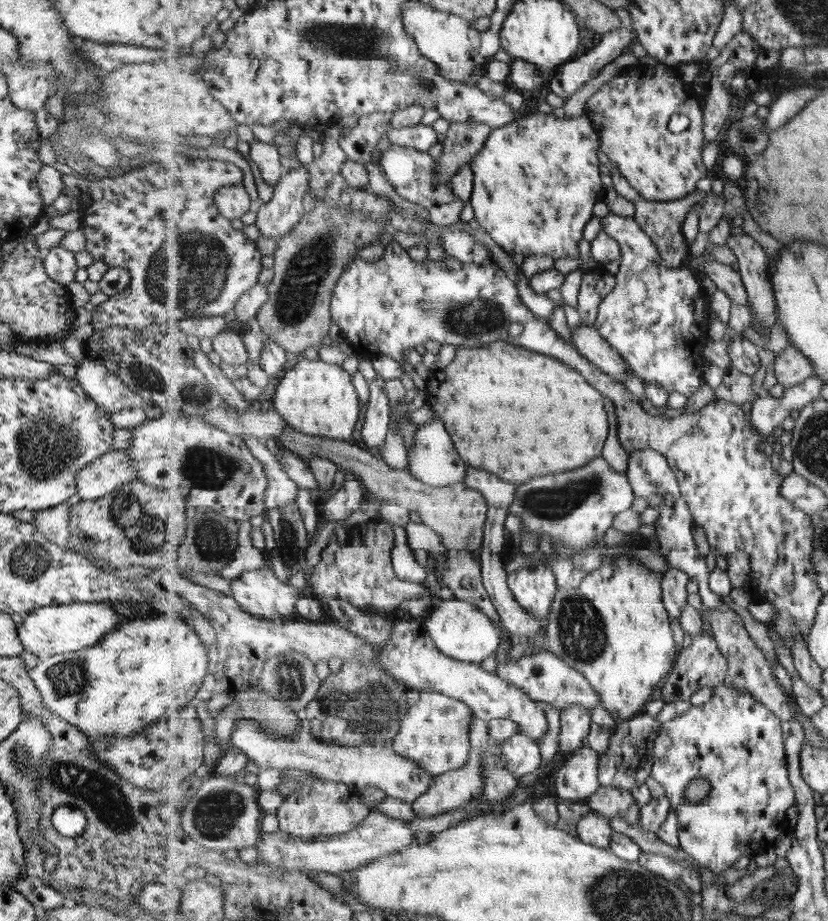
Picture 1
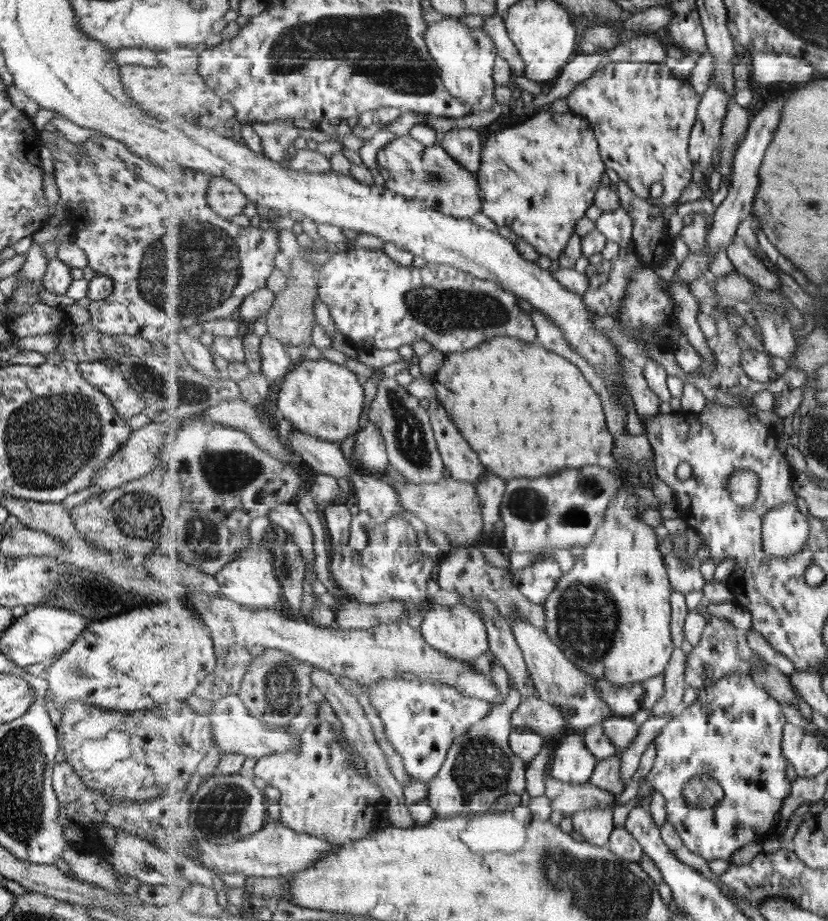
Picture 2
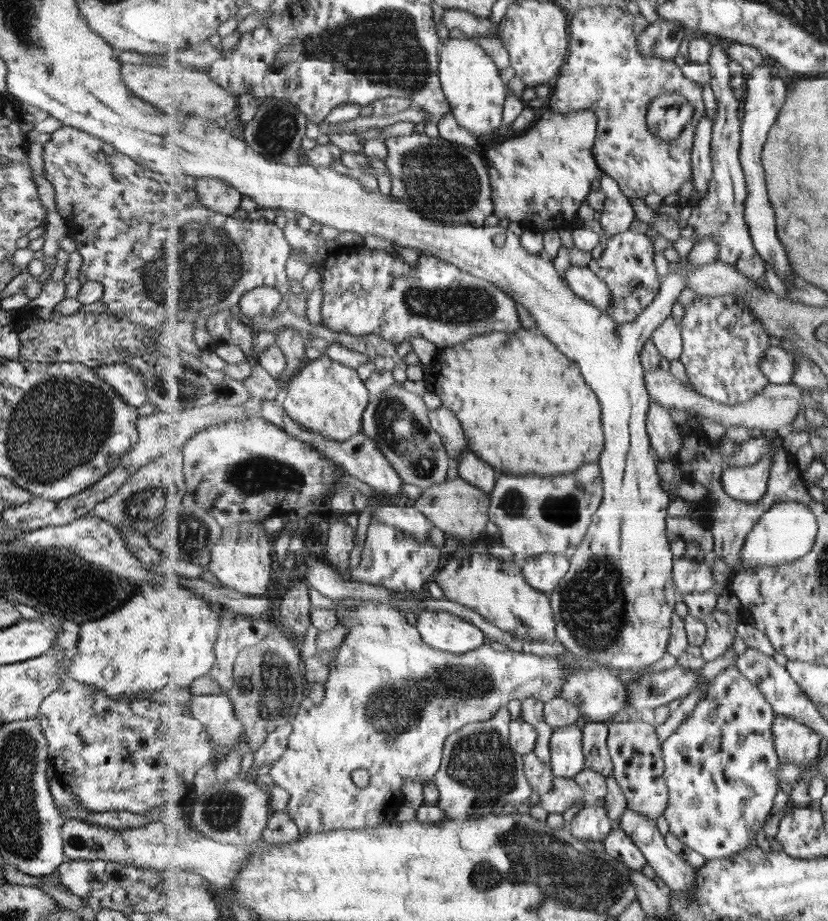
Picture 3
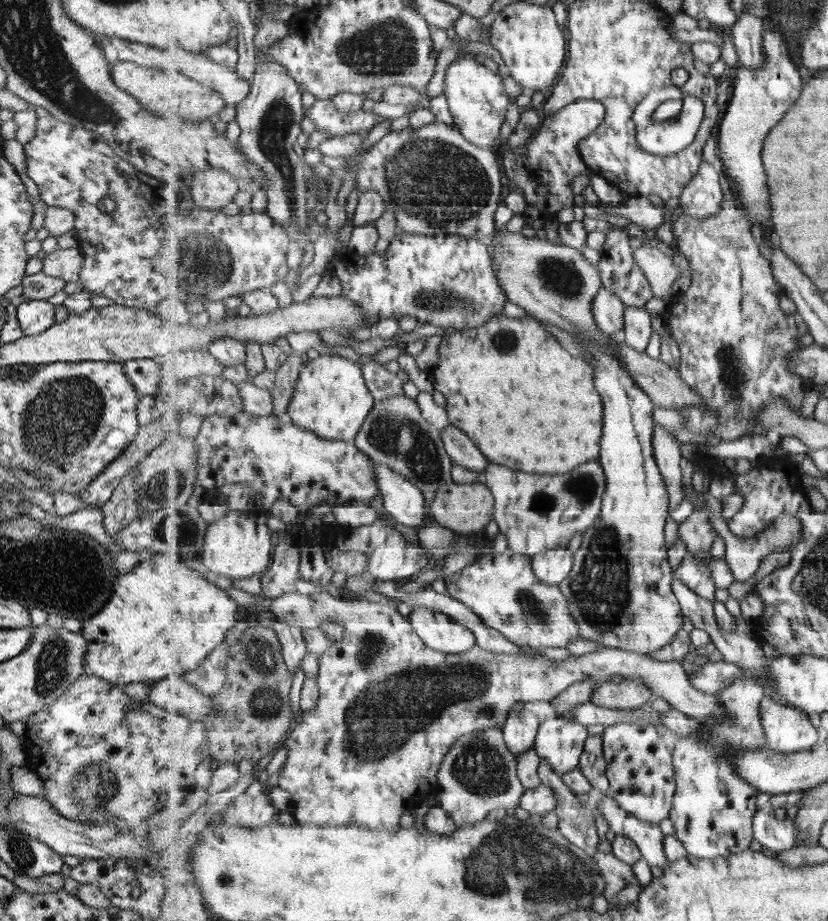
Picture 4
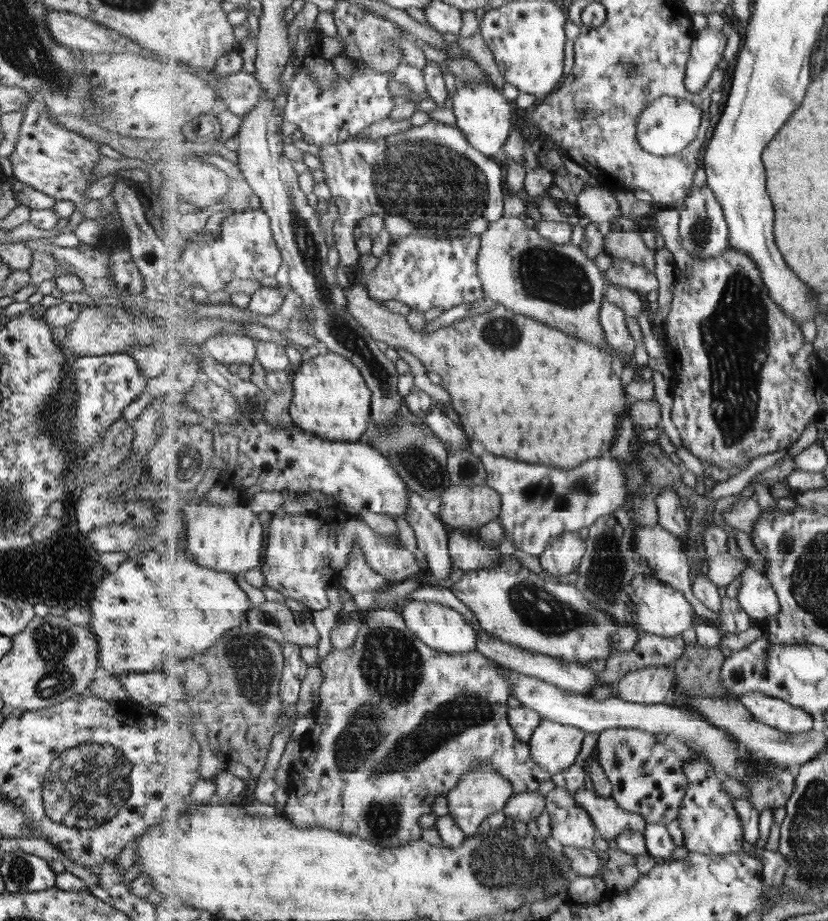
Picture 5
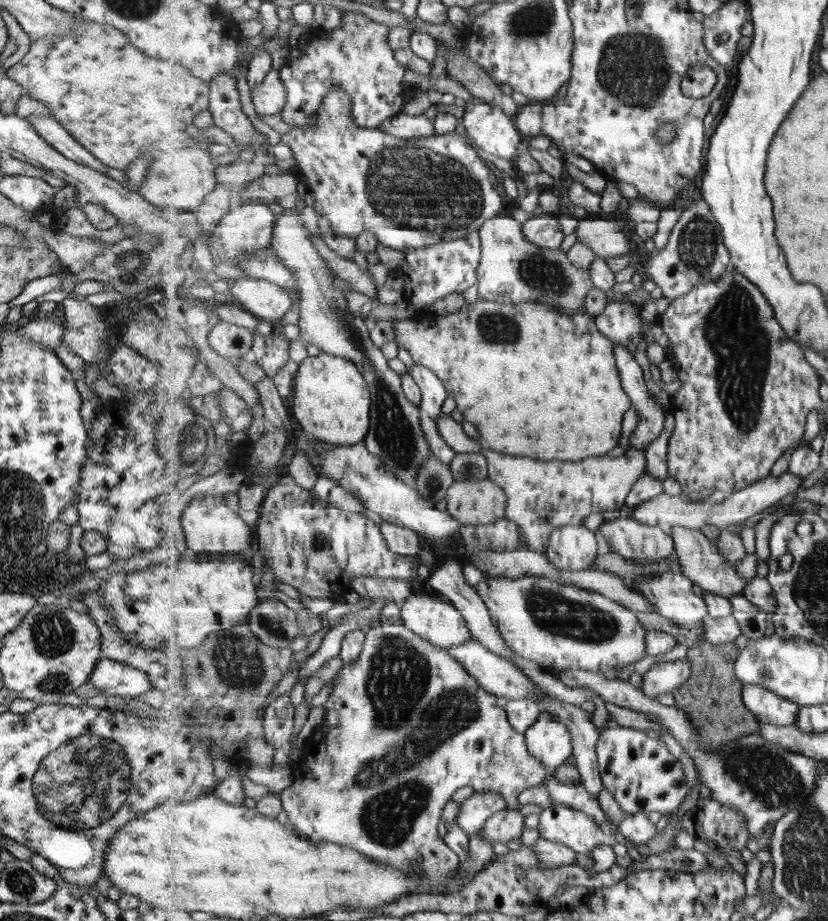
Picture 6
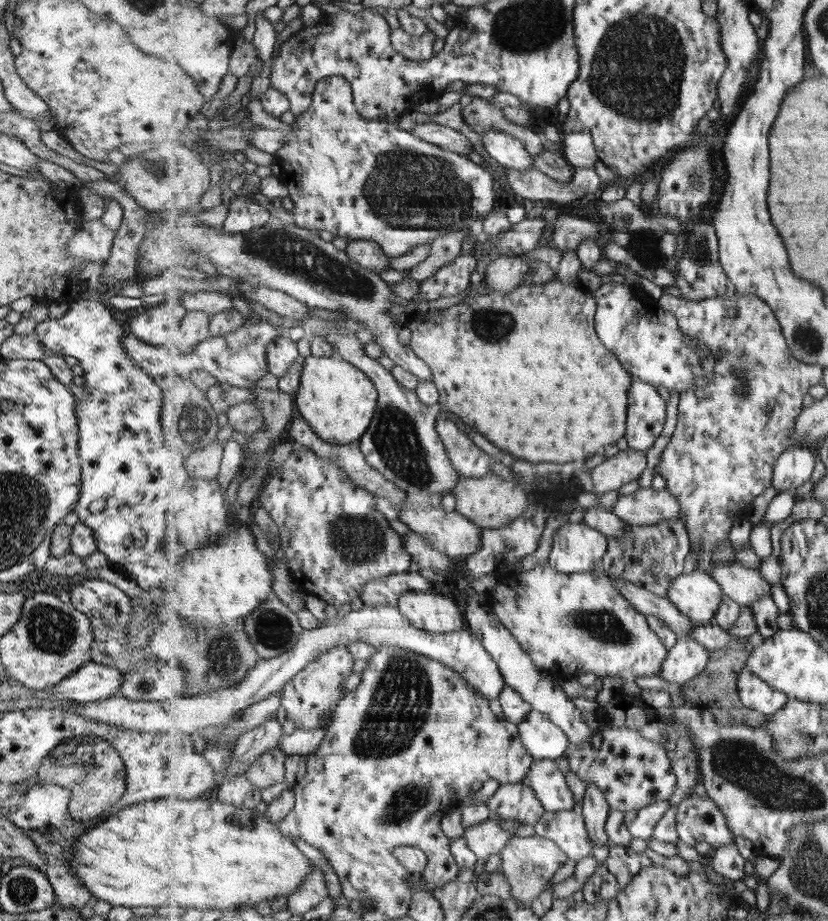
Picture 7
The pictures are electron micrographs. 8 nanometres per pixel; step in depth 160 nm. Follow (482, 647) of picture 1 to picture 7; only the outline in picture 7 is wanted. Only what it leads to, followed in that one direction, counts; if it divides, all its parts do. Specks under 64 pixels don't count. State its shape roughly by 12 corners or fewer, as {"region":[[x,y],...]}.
{"region":[[431,591],[398,600],[410,623],[459,632],[467,622],[453,600]]}

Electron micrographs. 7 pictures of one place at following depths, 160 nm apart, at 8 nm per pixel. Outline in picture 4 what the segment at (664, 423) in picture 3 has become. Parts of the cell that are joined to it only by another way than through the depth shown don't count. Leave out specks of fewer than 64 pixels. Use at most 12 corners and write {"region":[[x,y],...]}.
{"region":[[655,425],[654,454],[670,514],[683,502],[681,444]]}

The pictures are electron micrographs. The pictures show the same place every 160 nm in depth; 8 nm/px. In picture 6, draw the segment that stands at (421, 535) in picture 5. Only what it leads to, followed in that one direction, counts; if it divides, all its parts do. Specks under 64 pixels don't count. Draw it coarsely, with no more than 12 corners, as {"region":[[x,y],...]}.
{"region":[[452,560],[429,584],[465,617],[475,640],[513,664],[489,607]]}

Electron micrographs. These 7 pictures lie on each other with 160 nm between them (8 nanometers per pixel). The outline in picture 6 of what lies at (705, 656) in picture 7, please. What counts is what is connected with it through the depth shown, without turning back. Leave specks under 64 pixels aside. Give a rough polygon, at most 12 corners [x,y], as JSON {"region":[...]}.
{"region":[[690,658],[655,663],[641,688],[651,698],[672,692],[693,675]]}

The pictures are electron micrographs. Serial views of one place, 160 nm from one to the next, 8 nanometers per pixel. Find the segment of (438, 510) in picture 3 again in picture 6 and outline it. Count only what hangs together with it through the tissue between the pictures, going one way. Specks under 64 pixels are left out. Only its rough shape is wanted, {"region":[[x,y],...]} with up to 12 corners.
{"region":[[454,481],[446,494],[461,524],[505,516],[502,486]]}

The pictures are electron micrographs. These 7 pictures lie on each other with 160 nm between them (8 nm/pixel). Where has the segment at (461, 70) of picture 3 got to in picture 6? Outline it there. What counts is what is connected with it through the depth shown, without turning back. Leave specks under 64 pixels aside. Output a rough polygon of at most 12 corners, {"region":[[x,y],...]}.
{"region":[[473,96],[465,134],[516,162],[525,139],[515,118]]}

